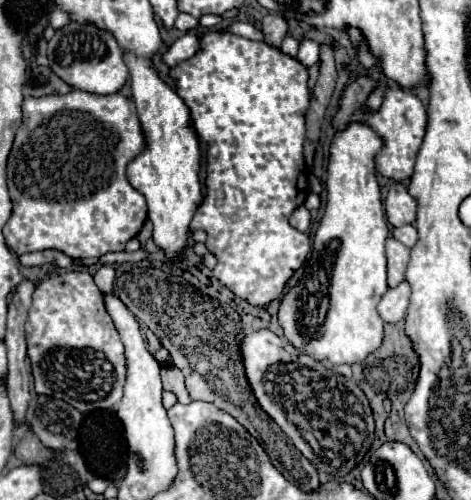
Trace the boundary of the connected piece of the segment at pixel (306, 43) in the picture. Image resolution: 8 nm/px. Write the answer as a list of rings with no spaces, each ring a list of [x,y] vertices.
[[[303,40],[299,54],[297,54],[297,60],[305,66],[313,66],[319,60],[319,44],[313,40]]]

